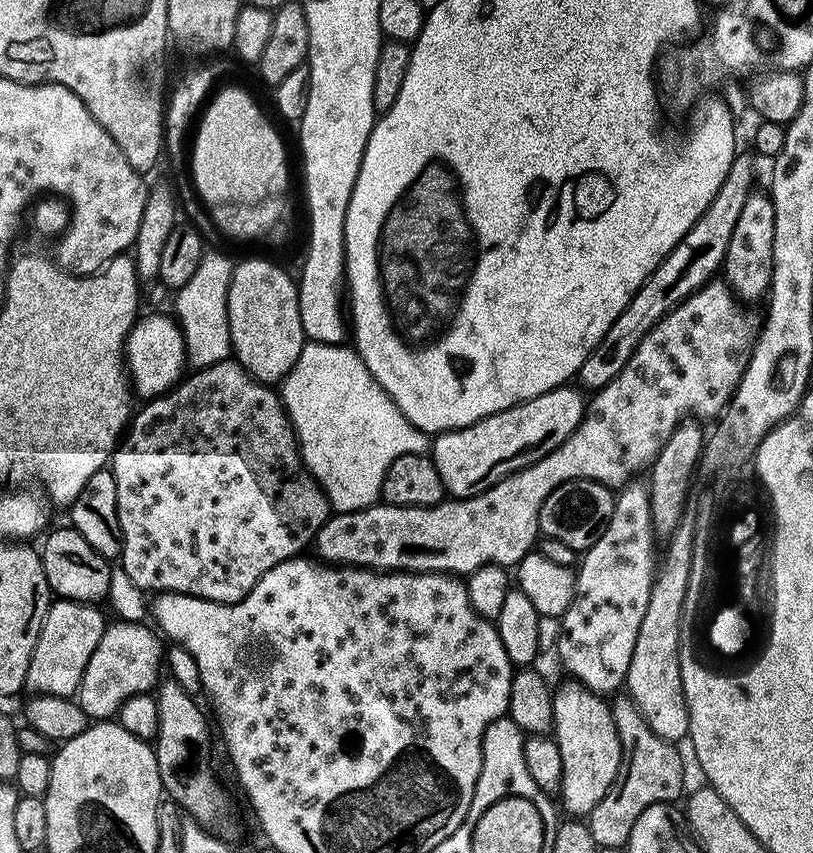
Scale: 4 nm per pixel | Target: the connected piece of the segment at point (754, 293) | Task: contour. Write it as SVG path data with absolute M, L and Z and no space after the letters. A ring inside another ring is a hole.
M754 190L746 198L746 206L742 206L742 214L738 214L738 226L734 226L734 234L730 234L728 255L722 269L723 279L736 294L737 300L765 299L771 286L772 260L774 253L775 214L772 199L767 191Z

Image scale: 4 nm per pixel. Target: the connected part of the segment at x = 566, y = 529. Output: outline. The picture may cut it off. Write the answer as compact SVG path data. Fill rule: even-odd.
M568 480L564 484L558 485L546 498L545 509L540 518L541 533L549 540L566 542L566 546L570 546L577 554L583 554L588 551L590 546L594 546L594 542L598 542L600 533L607 526L615 505L616 498L609 485L600 484L597 480Z

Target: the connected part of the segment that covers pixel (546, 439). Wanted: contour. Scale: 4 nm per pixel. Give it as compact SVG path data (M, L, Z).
M572 387L555 388L465 428L439 433L431 441L430 455L444 483L445 493L452 498L479 496L500 480L546 458L546 454L562 446L582 422L586 407L585 393L579 387Z

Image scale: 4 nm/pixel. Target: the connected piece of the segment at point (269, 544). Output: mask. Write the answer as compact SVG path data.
M229 358L185 375L175 386L168 389L163 396L149 399L144 409L131 417L130 427L123 437L122 443L112 454L110 471L114 474L114 482L118 482L118 522L120 523L120 539L124 541L124 549L118 560L126 570L137 589L149 588L149 593L181 592L198 598L206 598L223 604L233 604L250 590L274 566L293 556L301 555L304 547L315 541L318 530L327 522L330 515L328 496L317 484L312 473L307 471L296 442L296 431L284 410L277 389L252 377L235 359Z

